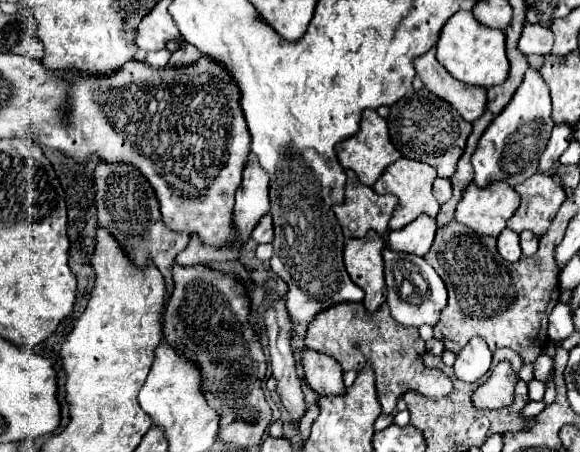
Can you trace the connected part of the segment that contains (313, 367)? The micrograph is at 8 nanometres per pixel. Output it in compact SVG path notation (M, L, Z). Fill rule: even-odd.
M304 348L300 362L304 368L304 378L316 394L334 396L346 390L342 384L342 368L328 354Z

